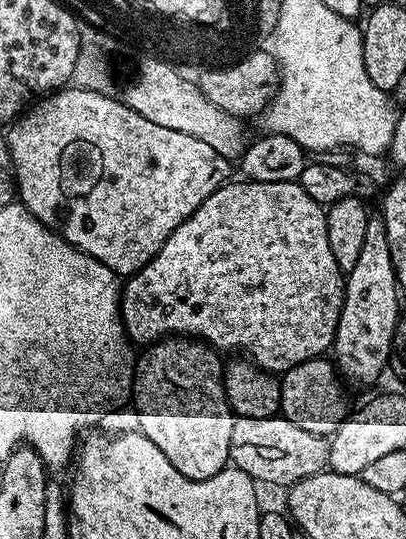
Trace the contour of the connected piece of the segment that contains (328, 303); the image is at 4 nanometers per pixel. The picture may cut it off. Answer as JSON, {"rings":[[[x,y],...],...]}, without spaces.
{"rings":[[[247,179],[231,180],[221,185],[216,192],[208,195],[200,207],[194,211],[162,244],[157,254],[136,273],[125,278],[120,289],[120,312],[122,325],[126,329],[127,338],[139,346],[149,347],[155,341],[163,340],[167,335],[185,335],[191,339],[206,342],[211,349],[225,351],[225,349],[239,349],[239,354],[245,355],[260,369],[265,369],[271,375],[287,373],[305,361],[314,357],[321,357],[333,346],[334,332],[340,319],[342,310],[342,295],[344,292],[344,273],[338,268],[336,259],[332,255],[332,247],[328,243],[328,227],[326,226],[327,210],[318,205],[315,199],[304,191],[297,180],[288,182],[256,182]]]}

